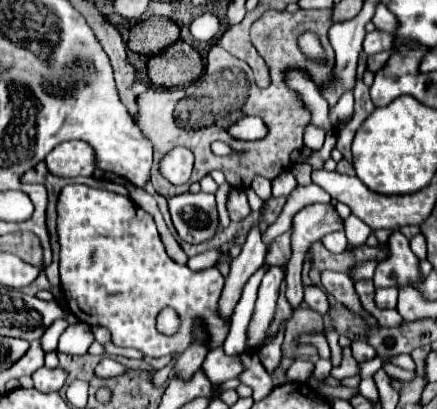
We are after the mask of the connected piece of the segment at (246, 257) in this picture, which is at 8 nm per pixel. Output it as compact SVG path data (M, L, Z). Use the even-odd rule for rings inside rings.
M255 227L249 231L247 241L241 249L241 255L235 257L229 265L229 275L225 279L225 287L223 287L223 293L219 299L221 319L227 319L227 321L231 319L235 305L241 299L241 291L243 291L245 283L263 265L265 253L267 253L267 247L261 241L261 231Z

